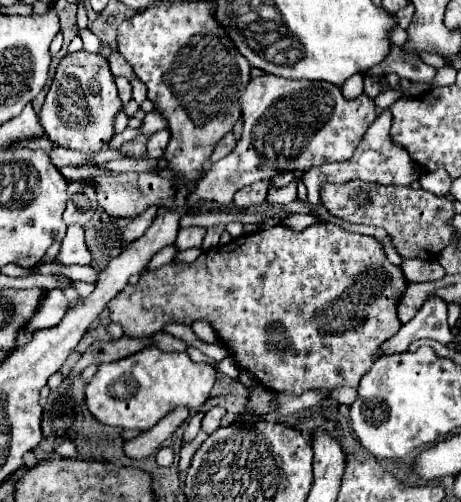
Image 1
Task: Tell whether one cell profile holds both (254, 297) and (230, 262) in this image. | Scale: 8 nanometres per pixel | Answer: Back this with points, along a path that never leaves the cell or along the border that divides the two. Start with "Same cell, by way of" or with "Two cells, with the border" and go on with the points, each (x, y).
Same cell, by way of (251, 276)

